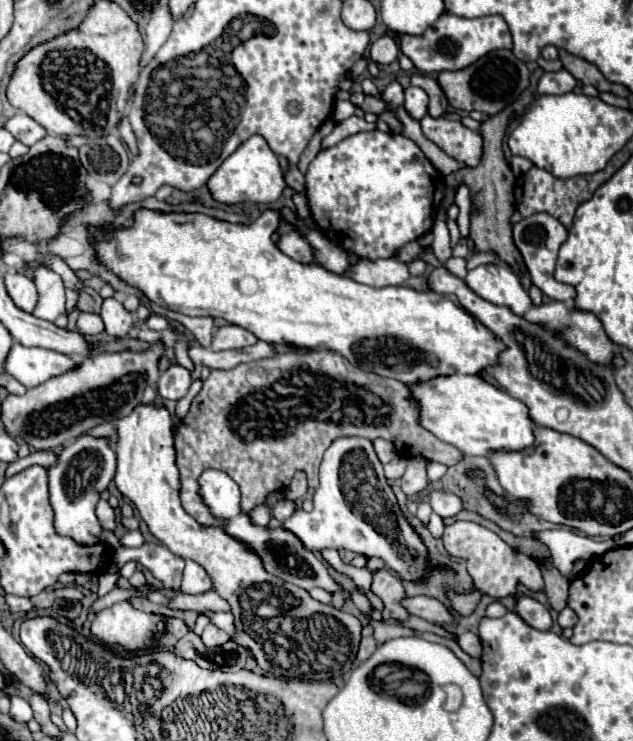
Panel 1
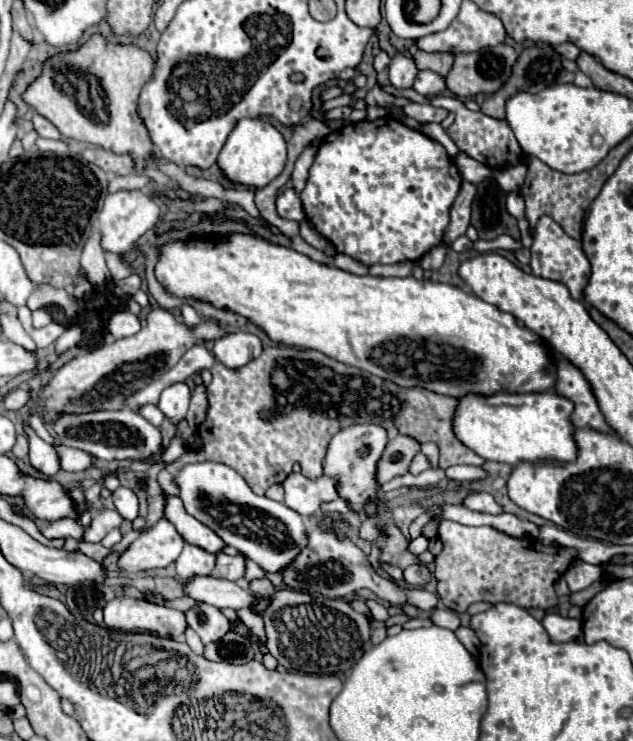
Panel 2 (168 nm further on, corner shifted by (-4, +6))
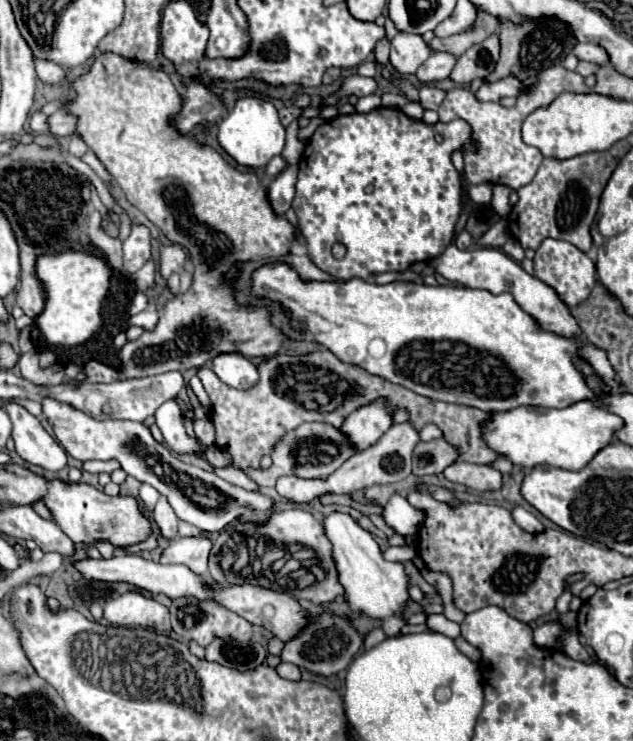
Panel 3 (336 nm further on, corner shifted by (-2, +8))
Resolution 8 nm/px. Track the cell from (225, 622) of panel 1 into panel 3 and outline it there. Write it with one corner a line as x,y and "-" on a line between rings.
281,663
281,665
277,667
277,673
279,673
283,679
289,679
289,681
301,681
301,677
303,677
301,669
299,669
297,665
293,665
293,663

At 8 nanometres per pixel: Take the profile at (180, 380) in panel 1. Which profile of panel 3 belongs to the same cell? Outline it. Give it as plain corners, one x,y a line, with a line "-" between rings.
171,399
163,403
157,413
157,427
163,433
165,445
175,453
175,455
187,455
187,457
201,457
203,449
199,447
199,441
195,437
189,437
185,433
185,427
181,423
181,409
179,405

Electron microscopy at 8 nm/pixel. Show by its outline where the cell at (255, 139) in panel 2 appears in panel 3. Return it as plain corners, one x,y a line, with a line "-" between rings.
239,97
233,109
219,123
217,137
221,147
235,157
237,163
247,167
265,167
269,159
281,155
285,147
285,127
279,121
275,105
259,97

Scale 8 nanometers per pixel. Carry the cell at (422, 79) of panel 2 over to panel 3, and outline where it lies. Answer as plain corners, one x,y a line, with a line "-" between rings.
435,51
429,55
429,59
417,69
417,77
423,83
433,83
433,81
443,81
449,77
451,69
455,67
457,57
447,51

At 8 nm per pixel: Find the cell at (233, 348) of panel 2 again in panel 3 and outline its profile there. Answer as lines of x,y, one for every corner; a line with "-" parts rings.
217,355
213,359
213,373
223,381
225,385
233,389
251,389
259,381
259,373
255,365
245,359
243,355

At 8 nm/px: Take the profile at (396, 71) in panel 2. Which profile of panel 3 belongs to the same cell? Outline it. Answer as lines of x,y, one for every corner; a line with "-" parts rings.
399,31
391,39
391,65
397,73
409,75
415,73
417,67
431,55
431,47
425,43
423,35

